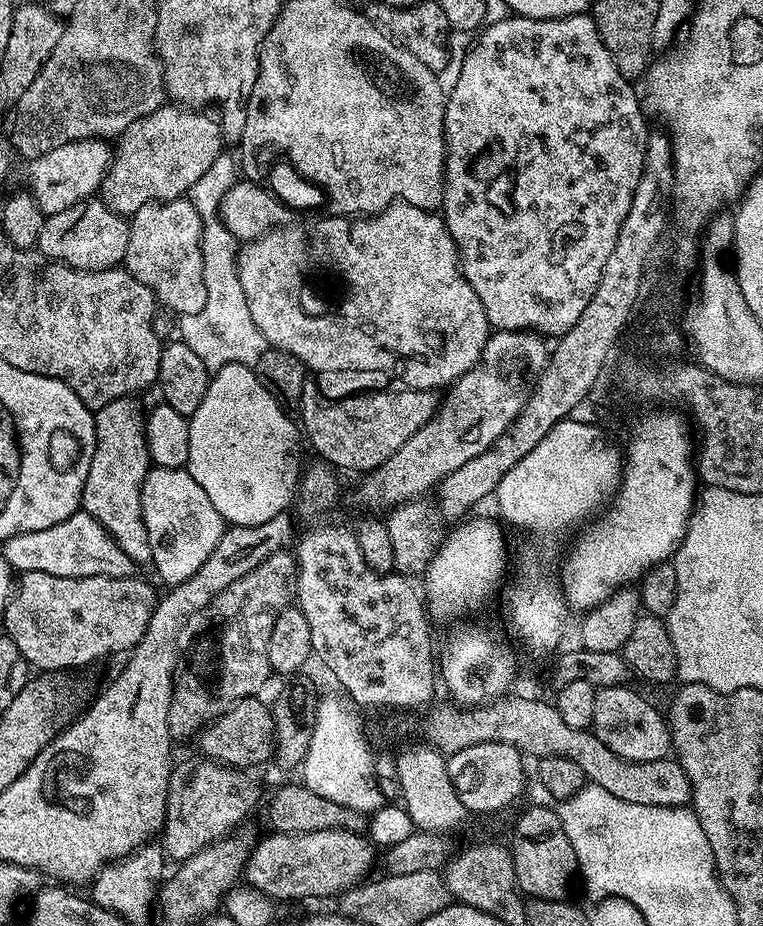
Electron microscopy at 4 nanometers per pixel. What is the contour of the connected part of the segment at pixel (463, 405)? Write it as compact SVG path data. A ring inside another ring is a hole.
M496 330L491 333L480 355L480 363L475 364L466 374L457 378L447 389L448 397L439 401L436 412L426 426L418 430L386 462L372 469L360 484L360 504L368 510L391 510L398 504L423 497L445 480L458 466L478 458L490 446L502 438L502 434L520 416L524 409L525 393L520 393L516 384L508 381L504 373L504 356L508 360L529 360L536 370L543 369L550 356L550 344L539 332L511 332Z

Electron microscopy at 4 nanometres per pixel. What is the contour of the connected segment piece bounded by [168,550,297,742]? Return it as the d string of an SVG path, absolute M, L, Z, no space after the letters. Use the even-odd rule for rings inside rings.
M281 550L270 554L266 562L254 566L250 574L230 582L210 601L203 612L191 616L184 623L178 641L176 674L172 682L172 701L168 715L168 729L173 741L180 742L187 736L195 737L206 724L218 719L231 704L237 704L248 696L256 696L264 688L268 676L273 675L270 666L270 634L274 634L274 622L282 610L293 607L296 599L296 558L291 551Z

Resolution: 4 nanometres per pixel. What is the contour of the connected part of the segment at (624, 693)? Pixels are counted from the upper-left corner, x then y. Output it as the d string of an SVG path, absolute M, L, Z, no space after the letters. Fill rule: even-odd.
M630 686L598 688L594 698L591 730L619 758L634 763L650 763L667 757L673 751L672 734L663 711L647 704Z

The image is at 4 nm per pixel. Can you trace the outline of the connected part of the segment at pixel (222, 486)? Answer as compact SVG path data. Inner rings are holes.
M231 364L215 369L214 375L209 379L206 398L202 398L202 406L194 410L194 414L188 420L188 472L206 490L210 498L210 506L218 510L218 514L224 520L225 525L241 528L242 526L262 526L262 522L270 522L270 518L278 518L289 511L288 503L295 501L298 496L300 477L302 475L302 463L300 464L300 440L302 444L302 432L297 421L291 420L289 413L281 406L276 399L262 386L262 382L256 377L255 371L247 364Z

